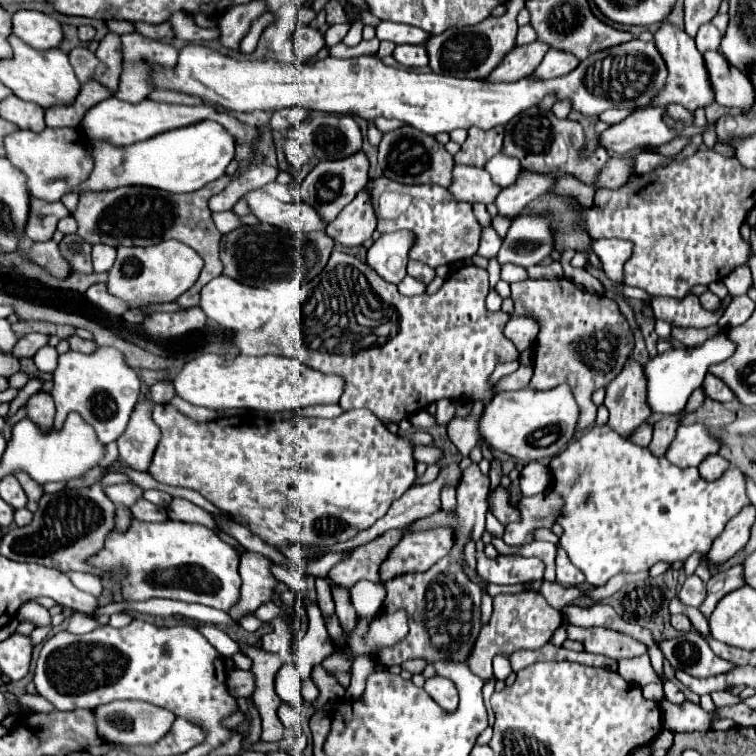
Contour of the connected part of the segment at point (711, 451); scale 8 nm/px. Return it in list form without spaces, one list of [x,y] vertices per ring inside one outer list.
[[[681,425],[667,451],[667,459],[677,467],[699,467],[703,459],[719,453],[721,447],[721,439],[713,437],[705,425]]]

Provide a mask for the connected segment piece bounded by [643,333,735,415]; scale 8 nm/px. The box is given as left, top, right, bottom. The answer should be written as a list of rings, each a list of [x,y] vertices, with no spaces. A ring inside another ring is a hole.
[[[719,333],[711,339],[707,339],[701,347],[669,349],[663,355],[649,359],[649,363],[643,369],[645,379],[647,379],[647,405],[649,405],[649,409],[653,413],[661,413],[661,415],[671,415],[671,413],[683,411],[689,395],[697,387],[701,387],[705,373],[707,373],[707,367],[713,363],[721,363],[721,361],[729,359],[733,351],[735,351],[735,345],[723,333]]]

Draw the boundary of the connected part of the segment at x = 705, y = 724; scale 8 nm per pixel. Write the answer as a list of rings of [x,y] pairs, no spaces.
[[[661,701],[663,711],[663,723],[667,729],[675,733],[687,733],[687,731],[705,731],[711,725],[711,715],[705,713],[699,705],[685,701],[683,705],[673,705],[671,701]]]

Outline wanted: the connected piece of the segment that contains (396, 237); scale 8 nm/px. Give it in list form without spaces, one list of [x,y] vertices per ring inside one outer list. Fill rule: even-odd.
[[[395,231],[381,235],[367,251],[367,265],[379,273],[387,283],[401,283],[407,275],[407,251],[411,249],[409,231]]]

